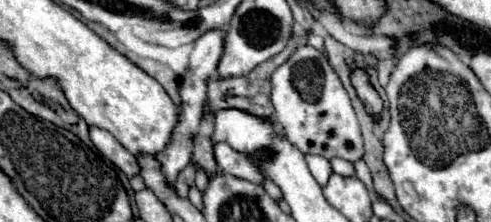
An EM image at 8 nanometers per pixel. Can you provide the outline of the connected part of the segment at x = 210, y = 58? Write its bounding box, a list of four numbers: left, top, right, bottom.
[157,29,225,183]

